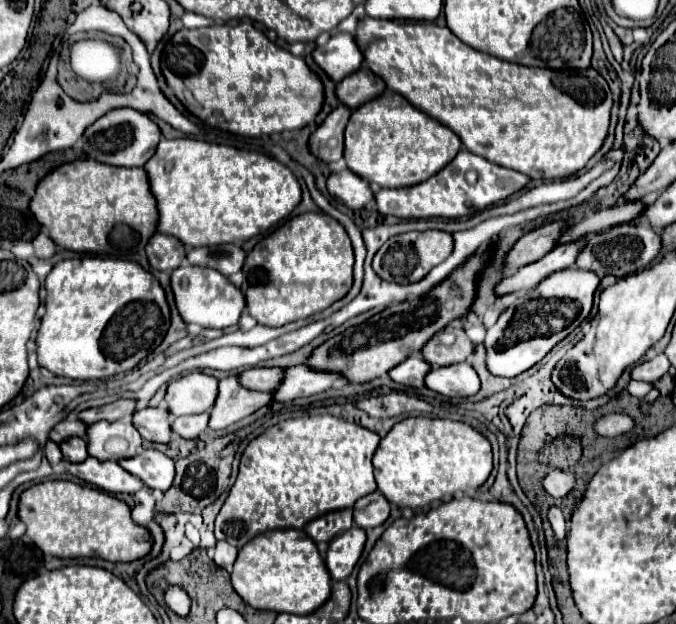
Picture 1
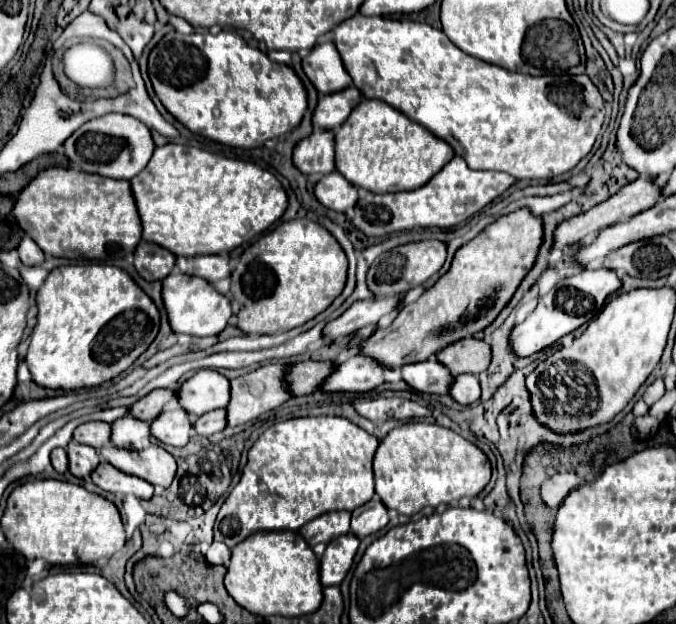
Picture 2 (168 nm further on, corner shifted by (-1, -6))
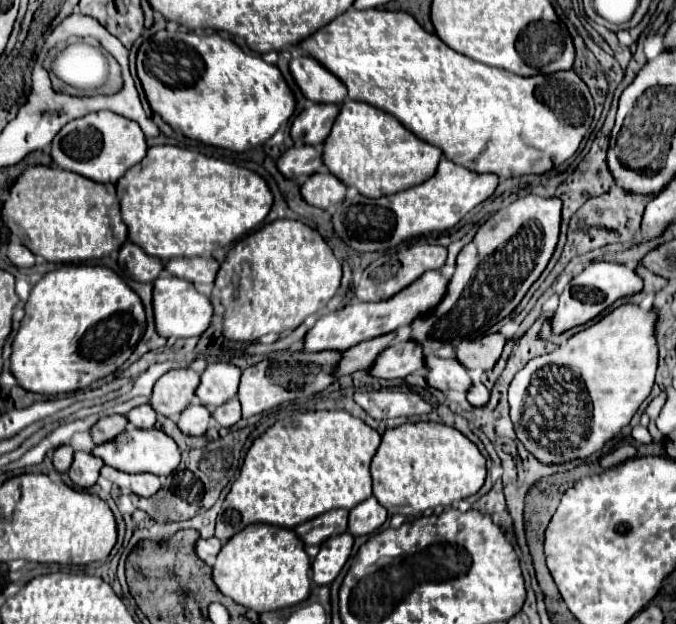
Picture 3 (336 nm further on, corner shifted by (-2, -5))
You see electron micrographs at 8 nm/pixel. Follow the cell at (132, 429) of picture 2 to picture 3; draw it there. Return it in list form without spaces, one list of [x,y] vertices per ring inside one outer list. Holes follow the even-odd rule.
[[[140,405],[140,407],[134,407],[128,415],[126,415],[128,423],[134,425],[136,429],[150,429],[154,427],[156,423],[156,413],[150,405]]]

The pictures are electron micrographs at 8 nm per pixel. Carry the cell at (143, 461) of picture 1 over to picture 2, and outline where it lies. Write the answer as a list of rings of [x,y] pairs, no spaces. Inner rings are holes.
[[[109,444],[101,448],[101,456],[121,472],[139,476],[161,488],[167,488],[173,482],[177,470],[175,458],[163,446],[157,444],[151,444],[143,450],[125,450]]]

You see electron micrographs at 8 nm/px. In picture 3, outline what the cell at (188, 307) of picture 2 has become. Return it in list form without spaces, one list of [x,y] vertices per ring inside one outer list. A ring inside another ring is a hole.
[[[166,270],[160,274],[160,279],[154,281],[154,315],[156,315],[156,331],[162,337],[194,337],[202,335],[212,321],[214,305],[212,301],[198,293],[192,283],[186,279],[178,279],[168,275]]]

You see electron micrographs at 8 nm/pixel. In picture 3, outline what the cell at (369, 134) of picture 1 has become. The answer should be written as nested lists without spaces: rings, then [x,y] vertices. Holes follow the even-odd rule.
[[[346,99],[330,135],[324,141],[322,157],[328,171],[344,185],[356,187],[366,197],[382,197],[430,179],[442,159],[442,151],[418,139],[386,111],[378,111],[378,107],[370,107],[362,101]]]

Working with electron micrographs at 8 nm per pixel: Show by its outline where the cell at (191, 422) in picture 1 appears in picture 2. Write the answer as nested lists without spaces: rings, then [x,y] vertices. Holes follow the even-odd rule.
[[[217,408],[213,412],[207,412],[203,416],[199,416],[193,424],[195,432],[201,436],[211,436],[215,432],[221,432],[227,426],[227,410],[225,408]]]

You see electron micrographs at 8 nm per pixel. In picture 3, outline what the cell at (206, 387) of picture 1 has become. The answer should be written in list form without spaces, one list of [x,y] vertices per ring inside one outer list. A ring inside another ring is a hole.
[[[210,363],[200,377],[200,385],[196,389],[196,397],[206,407],[220,407],[226,401],[236,397],[240,383],[240,369],[230,363]]]

